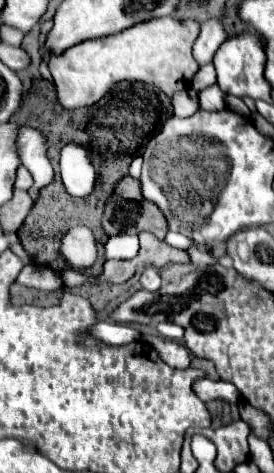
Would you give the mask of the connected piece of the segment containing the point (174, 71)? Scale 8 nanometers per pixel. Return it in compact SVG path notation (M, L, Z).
M155 18L135 24L119 34L85 40L61 54L51 54L49 68L57 86L59 104L67 110L91 106L99 102L115 82L123 80L155 84L173 96L173 92L189 88L193 74L199 70L199 64L191 54L197 36L199 24L195 20Z

